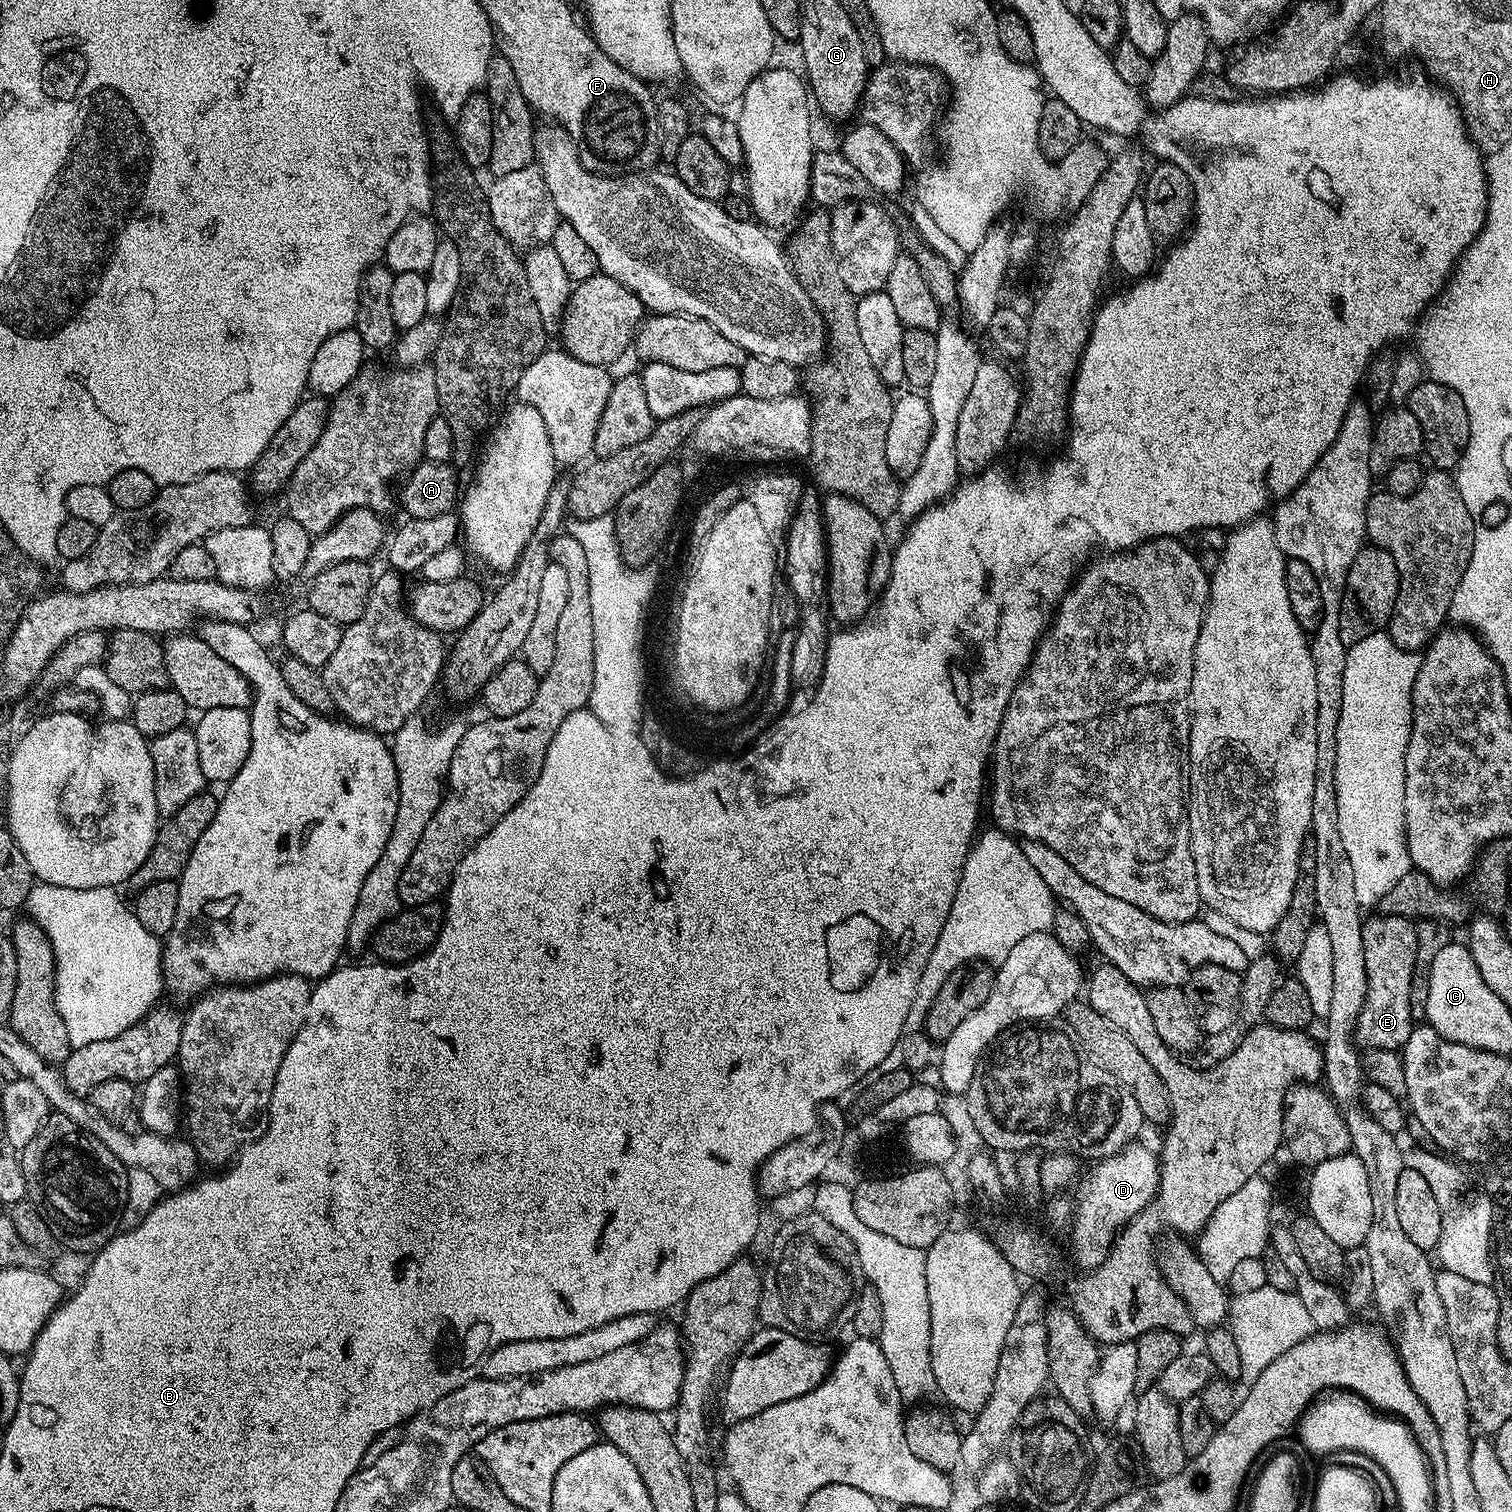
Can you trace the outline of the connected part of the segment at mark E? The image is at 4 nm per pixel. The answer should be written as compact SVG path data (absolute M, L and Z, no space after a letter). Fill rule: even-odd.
M1375 914L1362 926L1362 950L1366 954L1368 989L1362 1014L1356 1019L1354 1037L1361 1049L1403 1049L1410 1038L1414 1021L1410 1014L1411 972L1415 968L1416 924L1406 916Z

